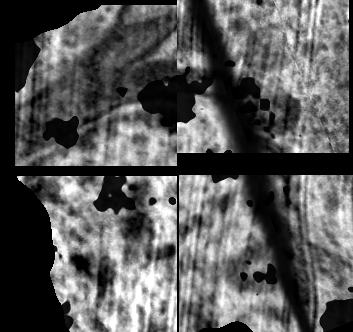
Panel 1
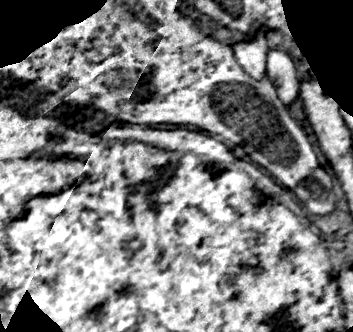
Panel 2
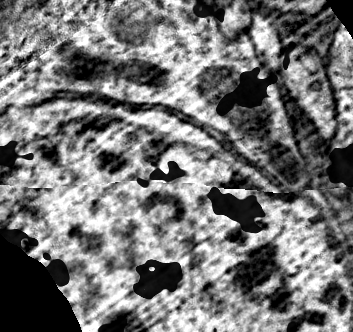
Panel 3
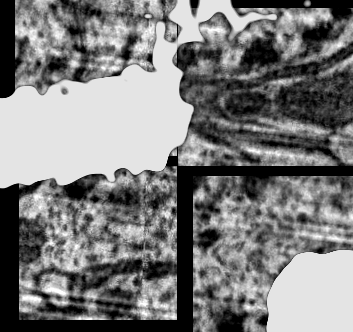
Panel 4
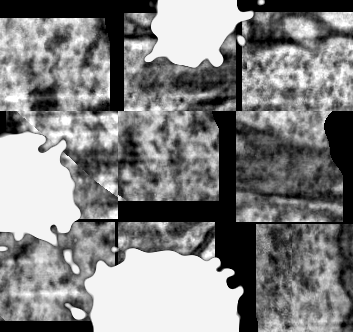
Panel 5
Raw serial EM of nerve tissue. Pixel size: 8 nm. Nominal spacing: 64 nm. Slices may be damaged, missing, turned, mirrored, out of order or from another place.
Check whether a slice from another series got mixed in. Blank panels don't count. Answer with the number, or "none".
none

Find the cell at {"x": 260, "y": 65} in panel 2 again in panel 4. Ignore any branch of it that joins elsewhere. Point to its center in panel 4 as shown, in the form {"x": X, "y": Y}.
{"x": 57, "y": 286}

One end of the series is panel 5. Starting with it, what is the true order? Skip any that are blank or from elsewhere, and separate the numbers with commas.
5, 1, 3, 4, 2

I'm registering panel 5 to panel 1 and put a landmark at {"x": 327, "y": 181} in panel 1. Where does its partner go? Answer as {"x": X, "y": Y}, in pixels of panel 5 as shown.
{"x": 304, "y": 261}

